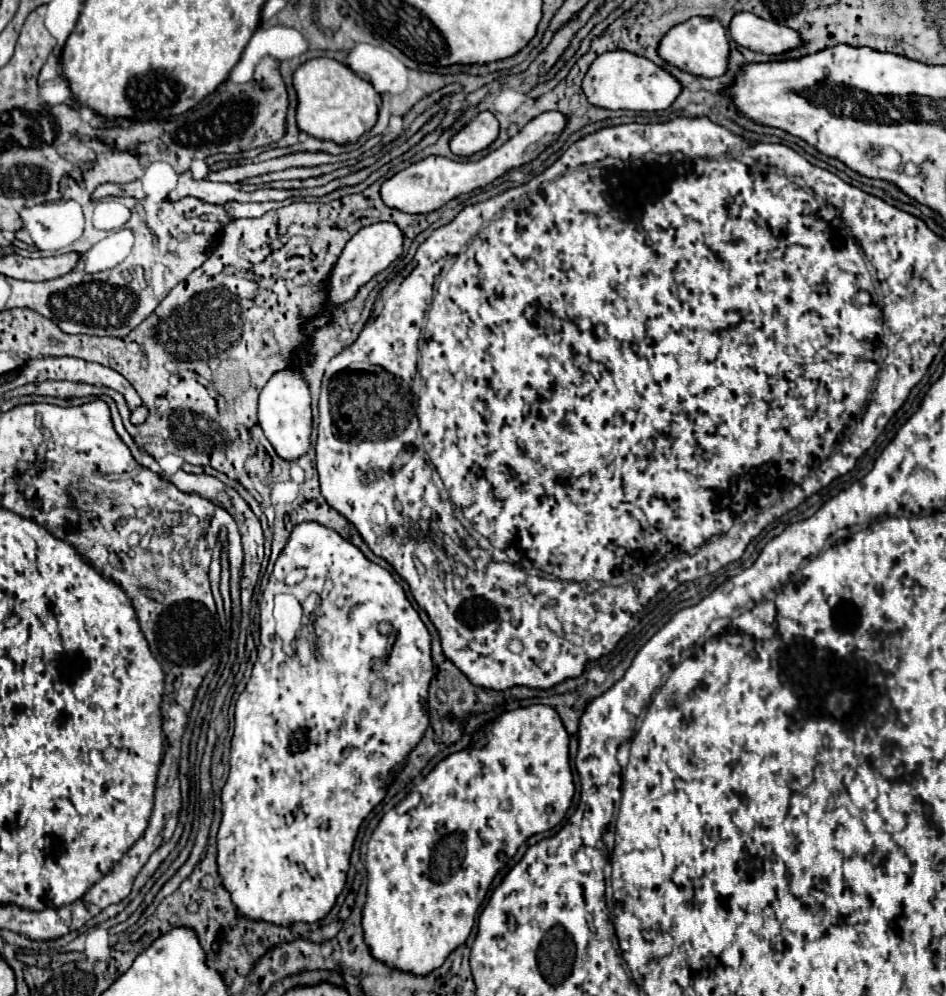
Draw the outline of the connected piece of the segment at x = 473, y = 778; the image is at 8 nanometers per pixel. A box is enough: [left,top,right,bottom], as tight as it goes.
[363,704,573,974]

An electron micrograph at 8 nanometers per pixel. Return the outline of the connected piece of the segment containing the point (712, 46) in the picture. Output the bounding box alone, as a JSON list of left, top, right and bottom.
[657,16,729,78]

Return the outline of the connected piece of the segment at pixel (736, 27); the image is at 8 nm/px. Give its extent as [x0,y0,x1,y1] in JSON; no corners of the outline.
[729,12,799,54]

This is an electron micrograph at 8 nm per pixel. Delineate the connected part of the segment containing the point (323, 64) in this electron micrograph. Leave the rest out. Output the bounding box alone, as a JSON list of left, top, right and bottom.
[293,58,379,144]

